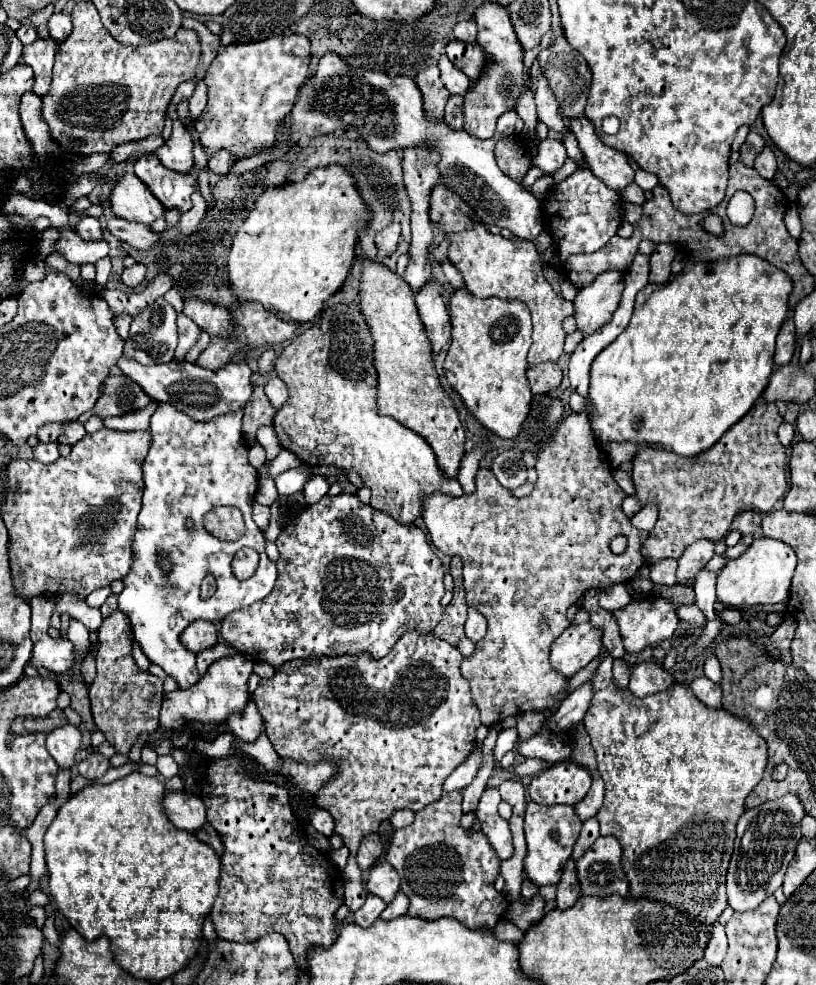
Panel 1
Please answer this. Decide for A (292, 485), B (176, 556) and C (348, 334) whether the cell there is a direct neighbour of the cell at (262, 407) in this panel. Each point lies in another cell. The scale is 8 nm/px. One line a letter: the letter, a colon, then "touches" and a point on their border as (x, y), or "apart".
A: apart
B: touches (241, 425)
C: touches (274, 416)

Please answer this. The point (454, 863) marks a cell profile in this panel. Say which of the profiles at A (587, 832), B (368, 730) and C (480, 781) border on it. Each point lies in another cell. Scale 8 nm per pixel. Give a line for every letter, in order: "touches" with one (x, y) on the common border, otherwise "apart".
A: apart
B: touches (429, 803)
C: touches (461, 802)

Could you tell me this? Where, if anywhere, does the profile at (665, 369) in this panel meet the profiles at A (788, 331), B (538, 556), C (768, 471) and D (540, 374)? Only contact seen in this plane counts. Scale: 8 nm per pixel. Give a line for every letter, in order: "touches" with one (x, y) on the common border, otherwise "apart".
A: touches (775, 340)
B: touches (591, 426)
C: touches (703, 451)
D: apart

